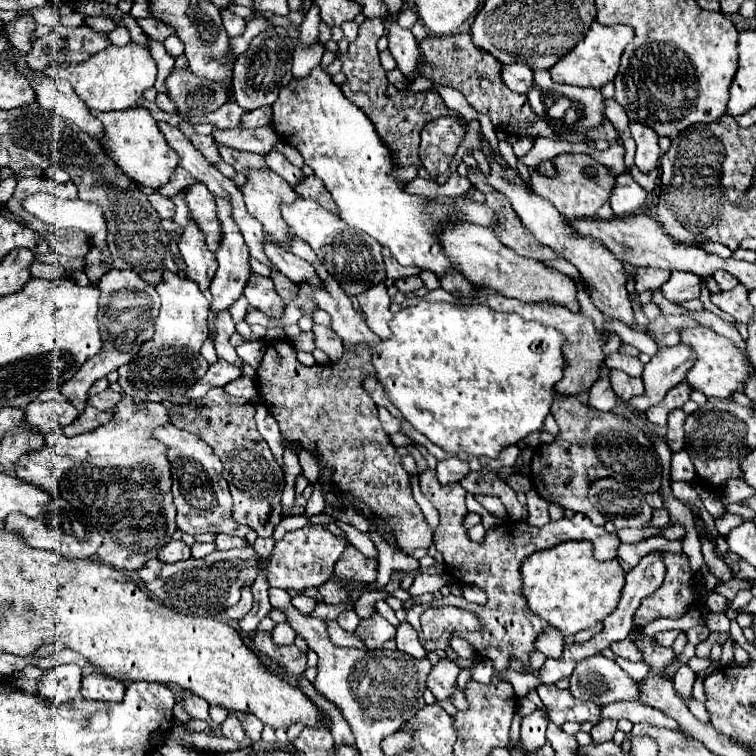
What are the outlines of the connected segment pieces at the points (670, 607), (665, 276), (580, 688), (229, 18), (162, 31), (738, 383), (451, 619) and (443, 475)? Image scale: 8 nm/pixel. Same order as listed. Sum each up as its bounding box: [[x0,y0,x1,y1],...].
[[633,553,697,627],[623,263,671,293],[569,655,639,705],[223,9,245,37],[139,17,173,41],[679,327,753,397],[420,607,481,641],[437,457,469,483]]

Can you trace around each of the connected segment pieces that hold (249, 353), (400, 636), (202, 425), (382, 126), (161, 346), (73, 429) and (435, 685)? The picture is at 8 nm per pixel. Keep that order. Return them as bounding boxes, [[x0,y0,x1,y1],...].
[[237,343,265,369],[395,623,427,659],[169,387,285,537],[341,19,431,179],[117,271,209,401],[65,405,113,437],[427,657,459,701]]

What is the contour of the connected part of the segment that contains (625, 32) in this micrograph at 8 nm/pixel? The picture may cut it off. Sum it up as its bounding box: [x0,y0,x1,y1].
[551,21,633,89]

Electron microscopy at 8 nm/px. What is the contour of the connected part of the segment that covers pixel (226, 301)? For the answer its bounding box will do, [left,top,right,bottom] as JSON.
[211,197,251,313]

